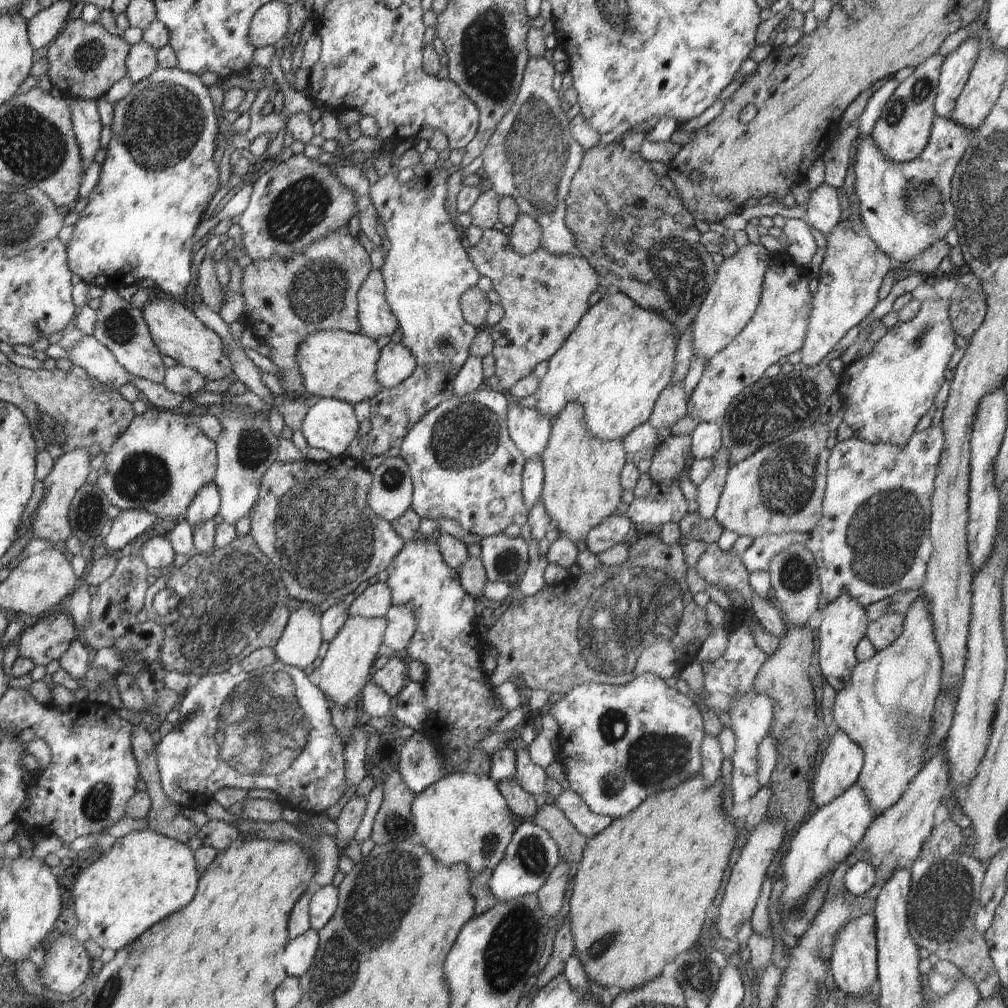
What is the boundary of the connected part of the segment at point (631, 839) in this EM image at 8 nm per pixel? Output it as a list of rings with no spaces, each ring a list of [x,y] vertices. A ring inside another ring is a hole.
[[[700,773],[692,775],[678,786],[647,796],[632,812],[614,819],[602,832],[587,839],[582,860],[579,862],[576,876],[574,876],[574,890],[572,890],[570,898],[568,916],[574,939],[574,953],[581,960],[588,978],[596,980],[598,984],[607,988],[615,984],[621,991],[635,989],[642,983],[663,974],[668,963],[674,962],[678,955],[702,942],[700,930],[706,920],[706,910],[712,906],[714,897],[720,890],[722,876],[726,872],[729,856],[735,848],[734,844],[736,844],[736,836],[738,836],[734,822],[730,822],[732,818],[726,815],[722,809],[722,790],[724,790],[724,779],[721,776],[714,781],[714,784],[708,786]]]

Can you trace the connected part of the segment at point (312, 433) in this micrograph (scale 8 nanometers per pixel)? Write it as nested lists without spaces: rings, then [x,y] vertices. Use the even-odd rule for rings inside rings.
[[[324,397],[308,409],[300,430],[311,448],[326,450],[337,457],[345,454],[358,427],[353,404]]]

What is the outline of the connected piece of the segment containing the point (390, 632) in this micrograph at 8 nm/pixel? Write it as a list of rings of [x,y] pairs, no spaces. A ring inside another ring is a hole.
[[[392,604],[385,614],[387,622],[383,643],[396,652],[406,650],[417,629],[417,618],[410,605]]]

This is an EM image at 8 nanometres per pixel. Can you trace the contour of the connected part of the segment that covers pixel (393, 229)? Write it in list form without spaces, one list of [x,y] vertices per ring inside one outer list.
[[[390,167],[390,173],[387,173],[386,176],[380,177],[380,180],[369,188],[369,198],[376,210],[379,220],[384,224],[384,230],[386,235],[384,237],[385,241],[388,243],[388,252],[386,254],[386,260],[382,262],[380,267],[382,268],[383,280],[385,285],[384,298],[392,312],[393,316],[396,316],[398,320],[399,328],[402,330],[402,344],[406,346],[412,352],[414,356],[414,362],[416,362],[417,367],[414,369],[414,372],[406,379],[402,384],[398,386],[382,389],[376,396],[373,396],[369,402],[371,406],[370,411],[370,422],[372,423],[372,428],[367,433],[366,438],[370,438],[369,442],[366,443],[366,453],[370,456],[386,456],[386,457],[398,457],[400,454],[402,441],[405,439],[405,436],[410,432],[410,429],[427,413],[430,412],[435,406],[438,406],[440,403],[443,403],[445,400],[448,400],[453,394],[453,382],[455,381],[455,376],[458,374],[458,371],[462,368],[462,365],[470,357],[470,348],[472,347],[472,342],[474,338],[480,334],[476,328],[472,327],[464,319],[462,308],[460,307],[460,298],[462,294],[468,290],[468,288],[474,288],[477,285],[481,275],[478,273],[478,270],[474,268],[474,264],[470,262],[470,258],[466,253],[466,250],[463,248],[462,237],[459,236],[457,227],[454,227],[450,216],[448,216],[448,210],[446,210],[446,196],[448,196],[448,172],[445,168],[427,168],[428,176],[425,178],[412,178],[409,182],[400,182],[398,180],[398,170],[394,167]]]

